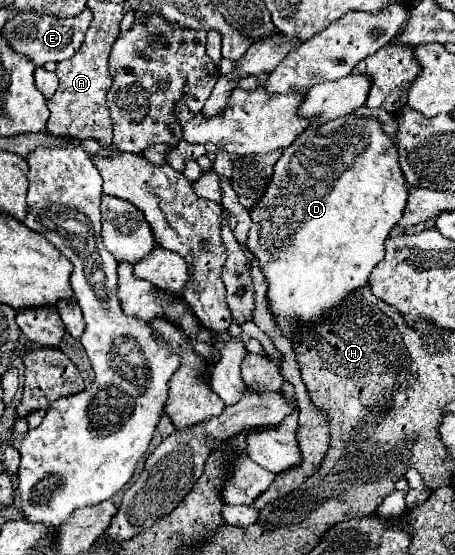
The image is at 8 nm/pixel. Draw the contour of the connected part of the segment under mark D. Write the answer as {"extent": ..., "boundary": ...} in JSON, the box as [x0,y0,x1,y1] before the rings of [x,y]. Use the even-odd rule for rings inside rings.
{"extent":[246,114,408,344],"boundary":[[[348,114],[344,118],[332,120],[330,124],[324,124],[322,128],[308,128],[304,130],[280,156],[280,160],[274,166],[274,174],[266,186],[264,196],[252,206],[250,210],[250,232],[248,232],[248,240],[246,246],[250,248],[250,252],[254,252],[254,256],[258,258],[260,270],[264,272],[264,280],[266,280],[266,302],[268,302],[268,312],[274,318],[276,330],[282,332],[282,336],[286,336],[292,344],[298,342],[298,336],[304,332],[306,326],[318,324],[322,322],[334,308],[338,308],[344,298],[352,292],[356,292],[358,288],[368,284],[368,276],[372,272],[372,268],[384,258],[384,240],[388,238],[388,232],[396,226],[396,222],[402,218],[404,214],[404,206],[406,206],[406,198],[408,198],[408,184],[404,180],[404,174],[400,170],[398,164],[398,150],[396,144],[388,140],[388,136],[384,136],[382,126],[378,124],[378,120],[358,120],[358,116]]]}

